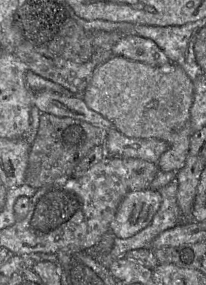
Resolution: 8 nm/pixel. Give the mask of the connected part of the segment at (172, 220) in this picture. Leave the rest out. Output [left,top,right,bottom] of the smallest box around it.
[111,178,180,261]

